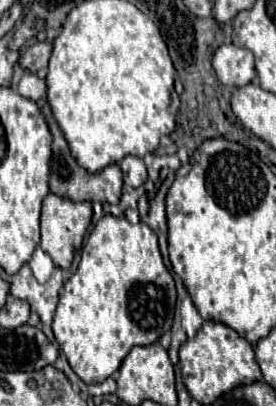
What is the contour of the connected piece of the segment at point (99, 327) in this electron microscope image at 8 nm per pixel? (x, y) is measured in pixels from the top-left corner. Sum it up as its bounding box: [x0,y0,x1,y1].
[52,215,175,383]

